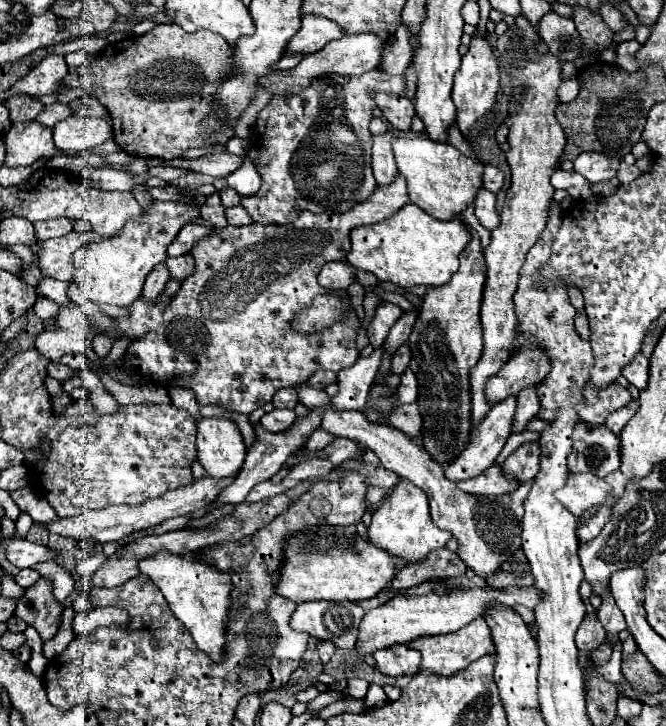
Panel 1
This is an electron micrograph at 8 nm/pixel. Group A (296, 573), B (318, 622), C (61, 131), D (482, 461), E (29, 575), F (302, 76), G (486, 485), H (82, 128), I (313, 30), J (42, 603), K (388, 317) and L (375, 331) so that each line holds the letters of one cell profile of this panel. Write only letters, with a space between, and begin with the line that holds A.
A
B
C H
D
E
F
G
I
J
K L

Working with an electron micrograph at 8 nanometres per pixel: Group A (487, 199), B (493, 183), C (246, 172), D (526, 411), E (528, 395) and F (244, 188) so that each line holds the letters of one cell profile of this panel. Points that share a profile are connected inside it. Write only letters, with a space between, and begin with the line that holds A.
A
B
C F
D E

